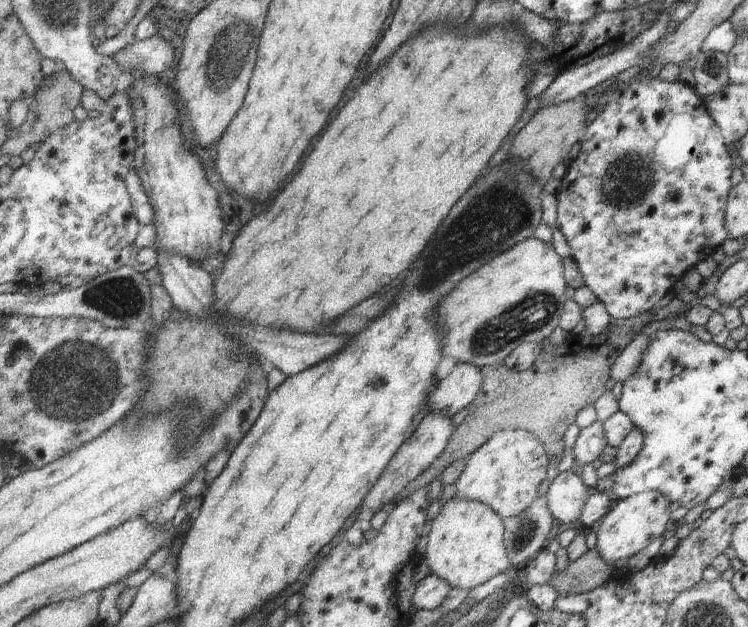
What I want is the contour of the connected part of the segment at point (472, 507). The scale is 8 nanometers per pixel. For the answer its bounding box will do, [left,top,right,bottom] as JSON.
[424,498,513,592]

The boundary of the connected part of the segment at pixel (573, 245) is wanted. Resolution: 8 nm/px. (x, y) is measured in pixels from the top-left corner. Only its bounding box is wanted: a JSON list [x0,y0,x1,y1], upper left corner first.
[555,71,731,319]

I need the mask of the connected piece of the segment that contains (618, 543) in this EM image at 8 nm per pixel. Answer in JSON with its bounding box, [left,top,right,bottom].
[593,490,670,563]

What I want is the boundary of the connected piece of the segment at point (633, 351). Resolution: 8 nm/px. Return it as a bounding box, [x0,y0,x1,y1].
[609,334,651,383]

